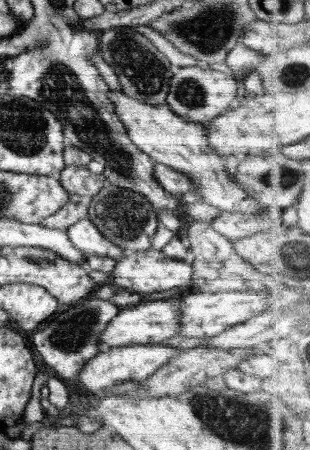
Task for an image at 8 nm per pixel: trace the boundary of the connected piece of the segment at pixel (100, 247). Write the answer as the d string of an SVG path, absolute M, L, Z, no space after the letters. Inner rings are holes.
M84 218L67 228L67 235L76 248L86 256L109 256L115 259L123 257L127 251L110 242L88 218Z

